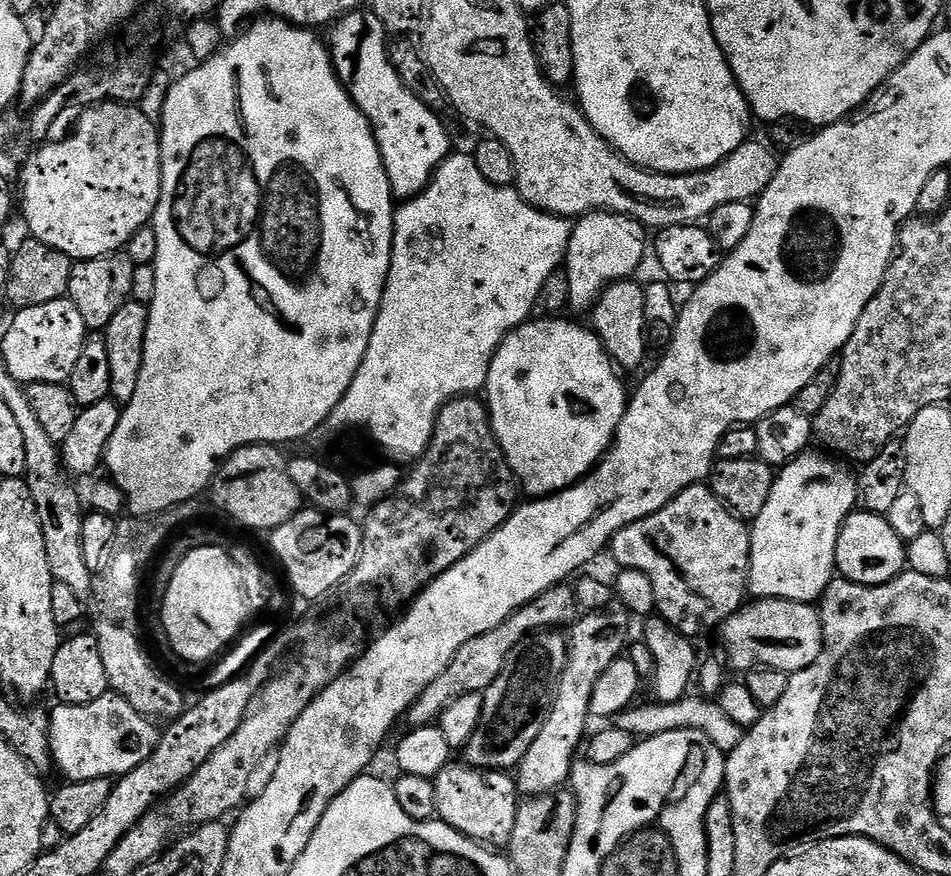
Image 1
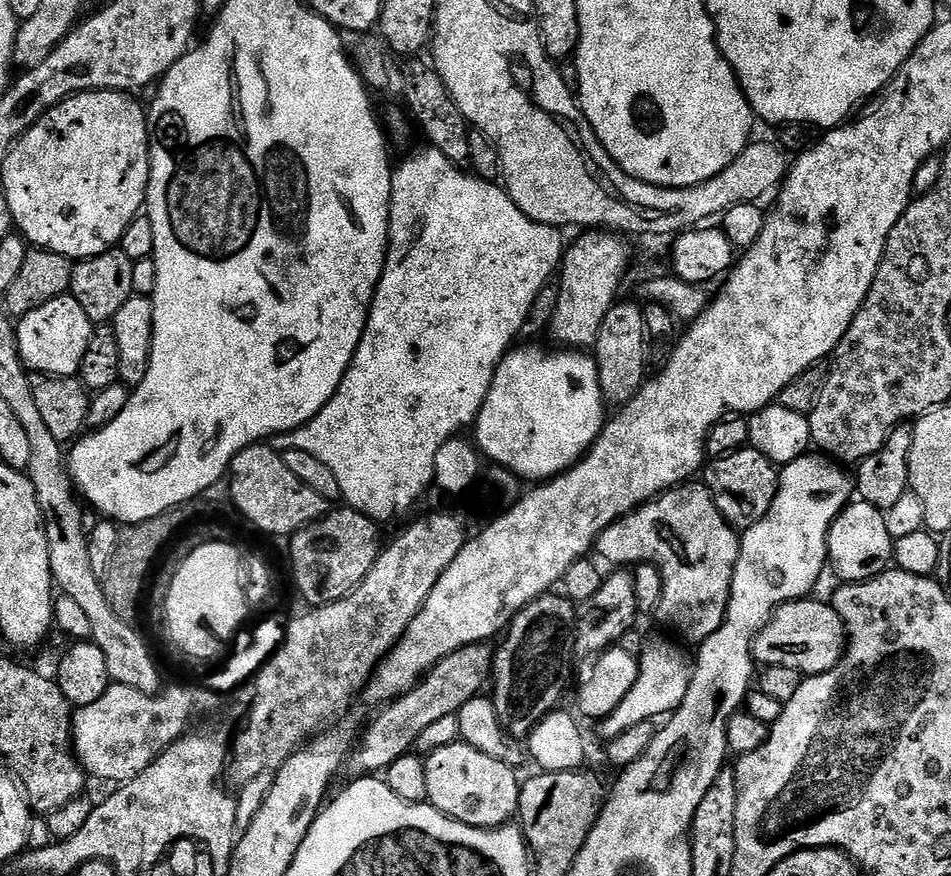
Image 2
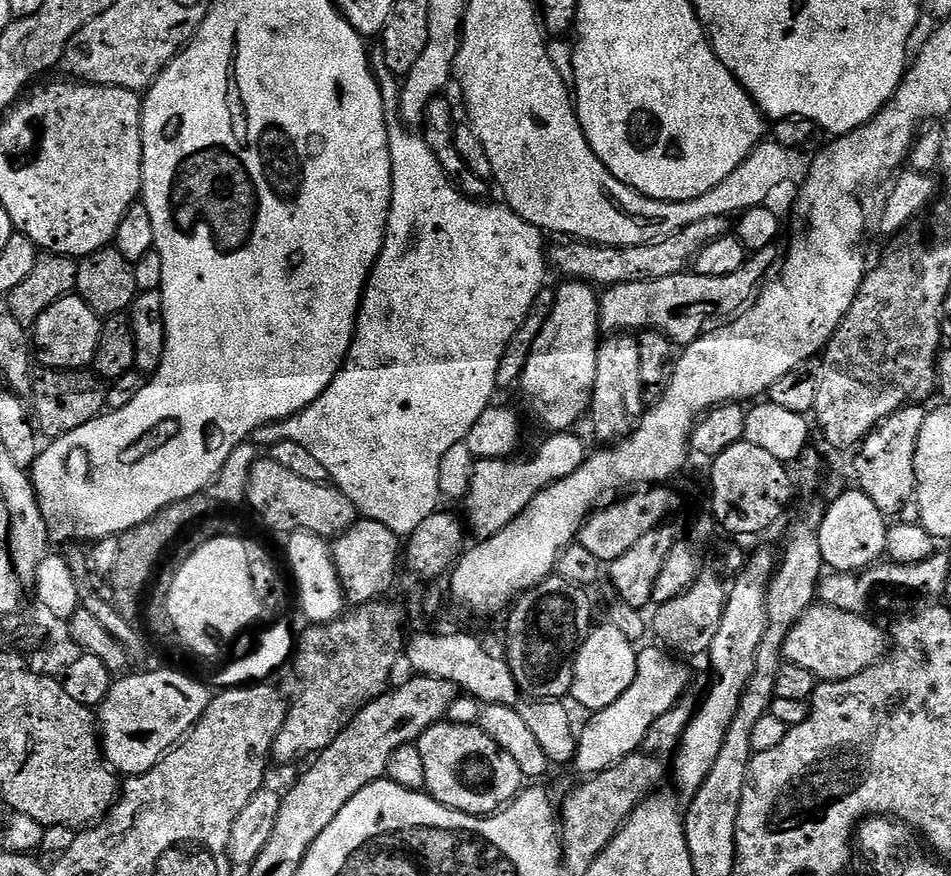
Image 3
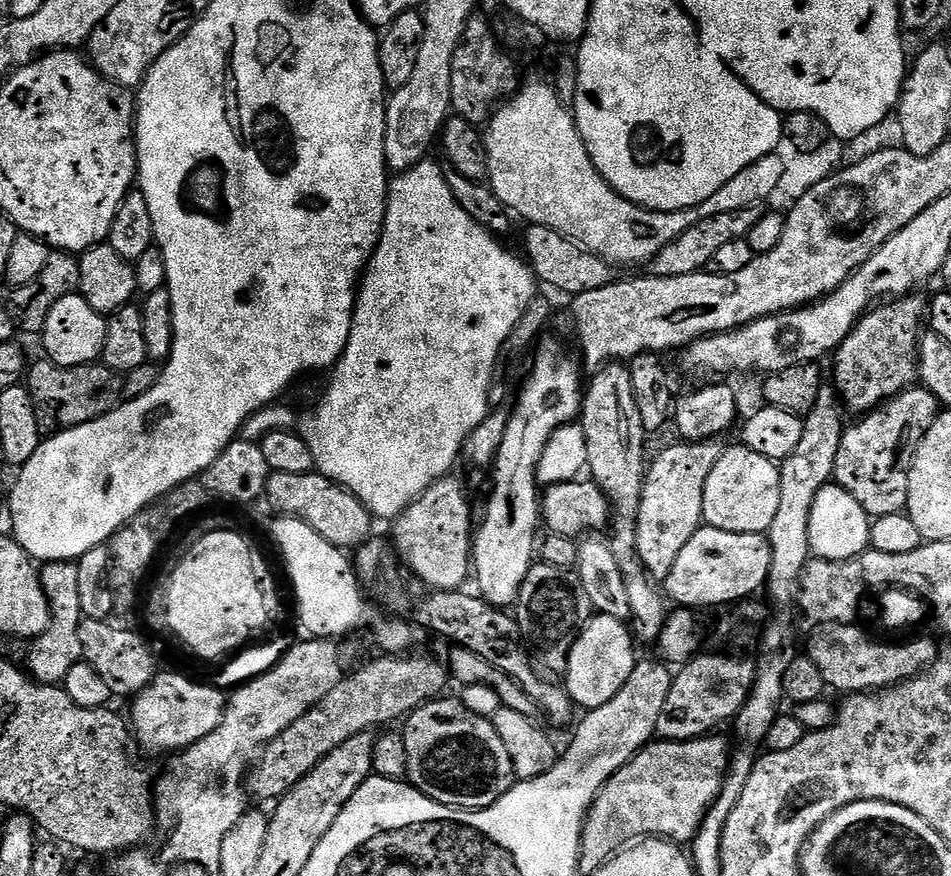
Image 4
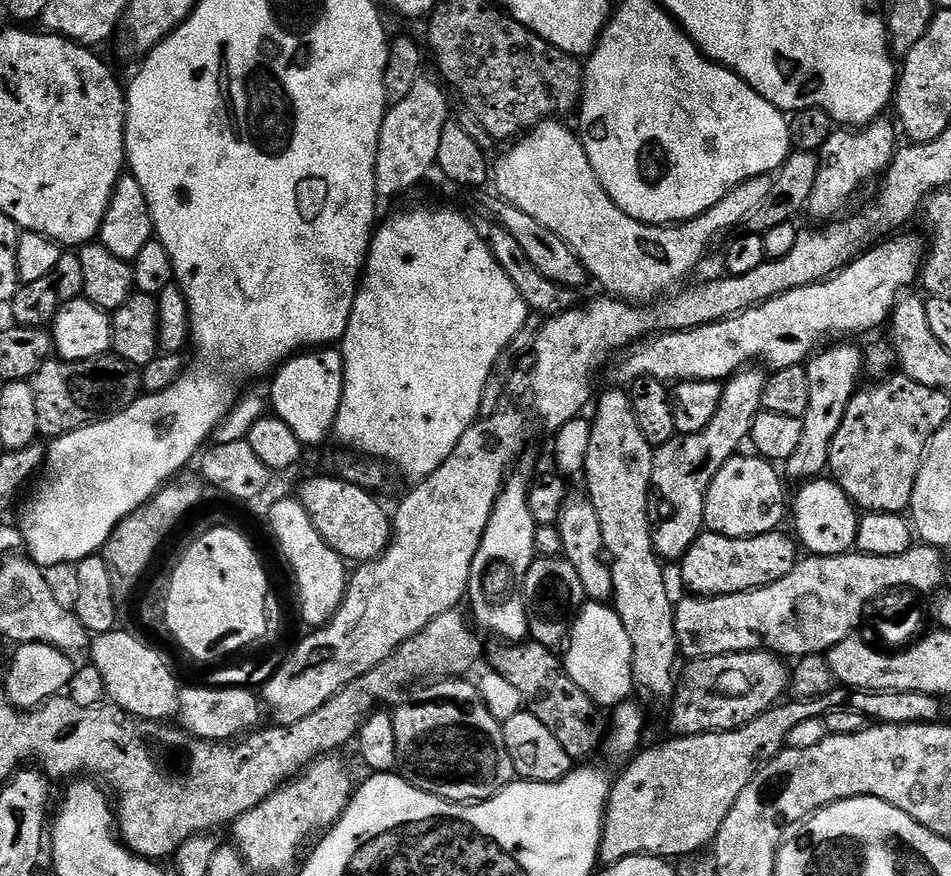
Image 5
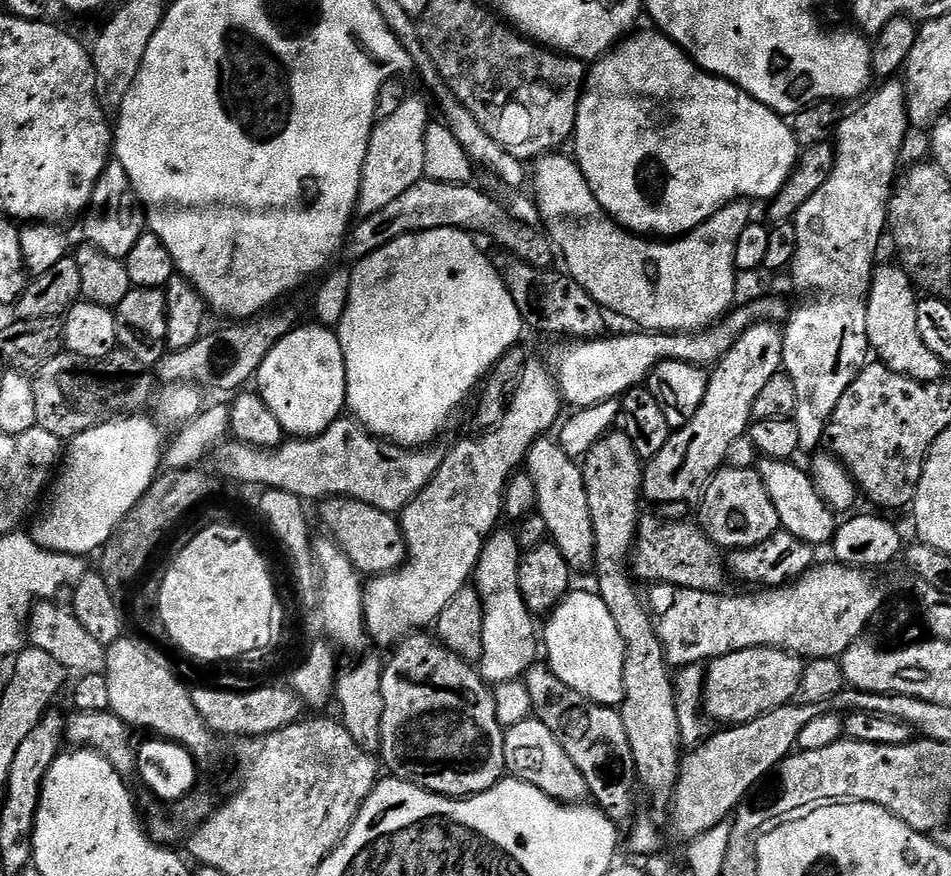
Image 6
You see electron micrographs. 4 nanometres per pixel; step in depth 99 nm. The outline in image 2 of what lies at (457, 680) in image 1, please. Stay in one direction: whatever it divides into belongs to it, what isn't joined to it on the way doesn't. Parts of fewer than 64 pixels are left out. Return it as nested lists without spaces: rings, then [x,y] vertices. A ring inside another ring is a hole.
[[[491,643],[471,644],[465,648],[460,648],[454,654],[450,654],[444,660],[437,662],[418,683],[405,694],[391,701],[387,706],[381,707],[380,712],[372,720],[372,725],[368,729],[363,729],[358,743],[350,757],[350,768],[352,764],[352,776],[364,778],[369,774],[380,774],[394,763],[398,758],[409,755],[415,749],[416,740],[424,730],[429,729],[434,722],[439,722],[441,718],[456,716],[475,696],[481,695],[485,691],[484,683],[489,683],[494,672],[494,648]]]

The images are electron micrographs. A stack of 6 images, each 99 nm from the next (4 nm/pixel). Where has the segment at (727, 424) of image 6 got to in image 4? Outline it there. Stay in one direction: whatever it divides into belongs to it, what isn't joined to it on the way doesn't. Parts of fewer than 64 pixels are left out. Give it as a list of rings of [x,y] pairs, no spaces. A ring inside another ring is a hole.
[[[719,439],[704,440],[700,444],[675,443],[662,449],[656,461],[647,465],[644,488],[640,492],[634,556],[638,564],[640,560],[645,573],[668,573],[670,566],[674,566],[674,558],[682,554],[682,546],[686,546],[702,527],[702,494],[706,490],[706,478],[710,478],[714,462],[718,462],[725,450]]]

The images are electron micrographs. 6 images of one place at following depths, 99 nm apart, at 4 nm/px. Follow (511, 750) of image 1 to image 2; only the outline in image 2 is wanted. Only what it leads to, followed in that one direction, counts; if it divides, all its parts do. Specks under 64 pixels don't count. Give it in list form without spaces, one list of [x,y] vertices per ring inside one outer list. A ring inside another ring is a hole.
[[[556,594],[542,595],[517,612],[506,629],[506,635],[499,641],[500,648],[498,644],[494,652],[496,689],[490,692],[491,701],[496,708],[496,717],[506,726],[508,735],[513,738],[527,737],[536,724],[556,711],[559,700],[568,688],[568,675],[572,672],[572,660],[574,661],[576,651],[577,605],[563,594],[552,595]]]

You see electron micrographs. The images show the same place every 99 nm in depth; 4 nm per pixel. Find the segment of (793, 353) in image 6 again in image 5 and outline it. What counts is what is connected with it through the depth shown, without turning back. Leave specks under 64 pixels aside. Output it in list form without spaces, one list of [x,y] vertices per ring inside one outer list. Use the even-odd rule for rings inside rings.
[[[888,118],[874,120],[855,130],[833,131],[818,153],[816,181],[807,203],[807,214],[812,215],[816,222],[835,221],[845,211],[843,208],[851,202],[852,195],[863,184],[870,183],[872,179],[875,181],[888,167],[898,151],[896,136],[897,125],[892,120],[888,121]],[[833,343],[817,351],[807,361],[810,406],[806,406],[802,438],[798,441],[794,454],[790,454],[790,458],[782,464],[783,475],[789,481],[792,479],[796,480],[795,482],[807,482],[819,477],[828,467],[830,442],[834,442],[834,434],[838,434],[838,426],[842,426],[842,414],[846,414],[846,406],[850,398],[858,390],[856,382],[860,376],[862,377],[864,367],[864,352],[856,349],[852,344],[855,343]]]

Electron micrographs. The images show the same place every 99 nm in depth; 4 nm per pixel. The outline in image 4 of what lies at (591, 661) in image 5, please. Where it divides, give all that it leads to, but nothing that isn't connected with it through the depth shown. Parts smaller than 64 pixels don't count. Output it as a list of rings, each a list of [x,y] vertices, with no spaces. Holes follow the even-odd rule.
[[[596,614],[592,617],[588,625],[585,623],[579,629],[576,641],[572,643],[566,673],[568,697],[572,699],[573,705],[580,707],[581,704],[584,710],[610,702],[610,698],[614,698],[614,694],[626,686],[626,678],[630,678],[638,663],[638,655],[632,649],[634,636],[629,625],[627,628],[624,624],[618,624],[619,621],[613,616]]]

